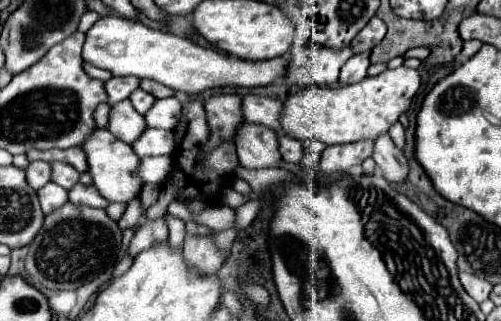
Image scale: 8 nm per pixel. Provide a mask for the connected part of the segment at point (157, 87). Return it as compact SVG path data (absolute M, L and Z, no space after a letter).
M144 78L144 80L140 82L140 88L146 90L146 92L150 92L154 98L168 98L168 96L174 96L174 92L172 92L170 88L162 86L160 82L150 82L148 78Z

